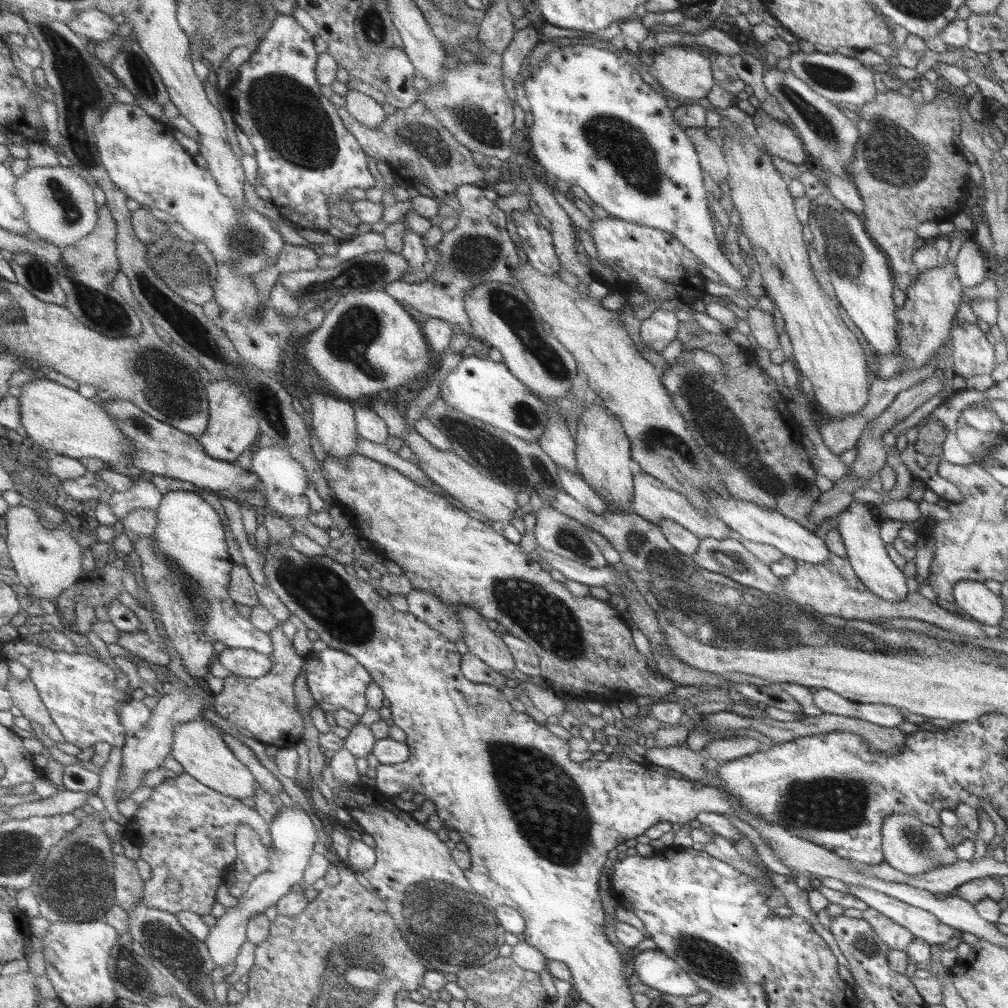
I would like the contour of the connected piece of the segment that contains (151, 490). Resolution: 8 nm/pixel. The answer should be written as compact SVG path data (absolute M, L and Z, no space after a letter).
M150 476L139 477L133 486L123 492L110 492L106 497L107 504L111 504L115 514L121 520L127 513L135 509L157 510L164 495L159 492L159 488L153 484Z

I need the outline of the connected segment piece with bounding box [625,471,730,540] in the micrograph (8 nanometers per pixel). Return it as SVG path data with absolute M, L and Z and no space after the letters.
M638 471L634 474L633 501L630 501L630 508L625 512L632 512L637 516L644 517L657 525L662 520L670 520L685 530L697 536L697 538L713 538L715 540L727 539L730 529L722 523L712 512L696 509L689 501L685 500L681 494L665 488L665 485L647 473Z

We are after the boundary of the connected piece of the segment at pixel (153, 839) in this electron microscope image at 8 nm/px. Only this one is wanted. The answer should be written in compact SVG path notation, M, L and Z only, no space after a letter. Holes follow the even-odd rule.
M186 773L167 779L166 782L152 789L151 796L138 805L133 819L139 825L137 830L133 830L133 834L139 836L141 840L141 858L151 866L152 870L152 876L146 881L144 888L143 903L154 909L169 911L171 916L181 911L193 911L201 916L211 914L218 901L218 892L224 884L223 880L239 857L235 835L241 825L247 825L255 830L270 852L274 848L270 824L267 824L267 820L259 814L258 810L247 806L237 798L225 796L224 793L209 788ZM170 876L178 882L177 889L169 888Z

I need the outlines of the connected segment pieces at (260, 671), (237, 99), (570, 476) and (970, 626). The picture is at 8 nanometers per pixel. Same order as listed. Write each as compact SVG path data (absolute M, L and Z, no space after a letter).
M226 647L216 658L231 674L243 676L245 680L264 677L274 665L270 655L243 648Z
M279 15L275 20L273 28L271 28L262 38L262 40L254 47L255 51L252 57L239 67L239 75L237 78L226 87L223 87L224 98L226 100L226 112L232 125L237 125L242 132L249 137L249 141L255 150L255 159L257 160L257 180L263 184L271 194L271 202L279 210L280 216L289 220L289 222L297 225L299 228L309 229L313 232L328 232L331 228L331 208L329 204L329 196L339 194L344 198L345 192L349 188L362 188L364 191L381 184L377 174L369 169L371 165L371 158L361 148L356 136L346 127L344 120L337 112L337 107L333 105L327 97L321 93L321 85L317 82L317 58L319 53L316 49L314 36L311 36L293 16Z
M559 467L558 473L562 482L563 492L568 493L569 496L575 498L575 500L587 506L587 508L593 509L593 512L604 513L607 511L603 498L595 492L581 475L563 467Z
M828 553L826 559L819 564L795 561L793 574L780 578L780 592L791 602L811 607L815 612L827 616L836 616L845 620L876 622L877 619L900 618L913 619L932 624L950 633L960 634L966 638L983 638L983 625L976 620L949 612L937 603L924 598L917 591L899 602L881 600L871 594L865 585L855 576L850 564L841 557Z

